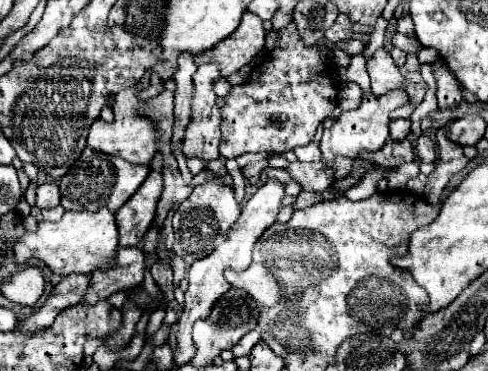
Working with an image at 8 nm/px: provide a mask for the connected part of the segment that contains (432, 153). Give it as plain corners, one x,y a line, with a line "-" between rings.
420,134
420,138
418,138
418,156
422,162
436,160
436,144
428,134

